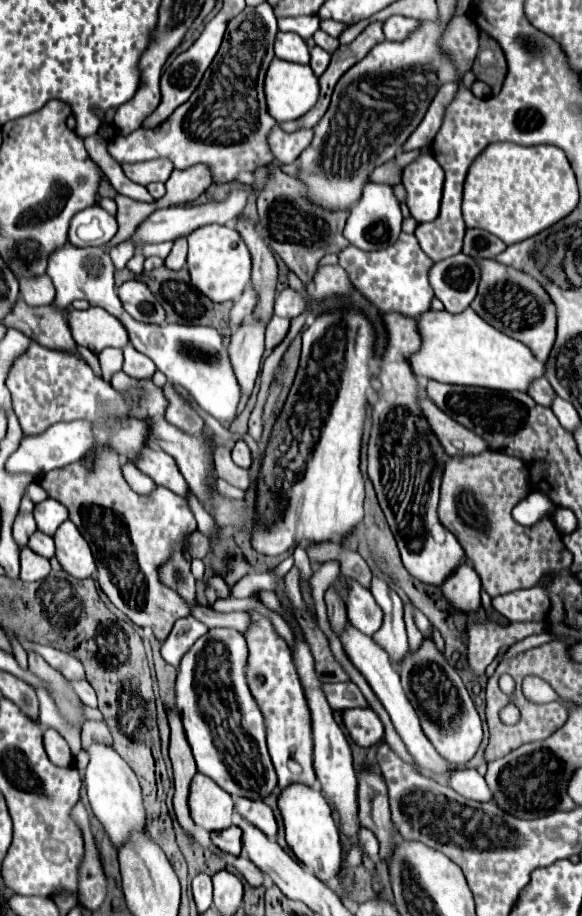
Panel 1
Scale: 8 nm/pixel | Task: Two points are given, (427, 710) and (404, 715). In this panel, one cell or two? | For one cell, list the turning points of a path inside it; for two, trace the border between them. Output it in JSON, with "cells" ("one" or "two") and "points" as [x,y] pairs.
{"cells":"two","points":[[397,666],[406,698],[414,707],[426,738],[430,740],[436,752],[444,757],[444,760],[453,763],[458,768]]}

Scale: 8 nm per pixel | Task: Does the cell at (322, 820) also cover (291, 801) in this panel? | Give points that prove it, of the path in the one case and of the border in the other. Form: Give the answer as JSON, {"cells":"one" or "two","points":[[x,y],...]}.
{"cells":"one","points":[[303,820]]}

